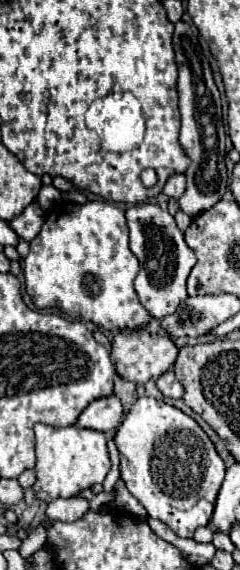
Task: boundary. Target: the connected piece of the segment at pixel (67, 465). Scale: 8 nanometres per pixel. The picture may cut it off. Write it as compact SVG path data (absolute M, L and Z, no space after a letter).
M36 424L36 482L34 494L42 502L52 502L56 498L72 498L82 490L98 484L106 478L110 470L110 458L106 448L106 436L88 428L54 428L46 424Z

